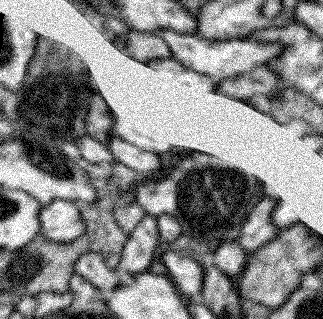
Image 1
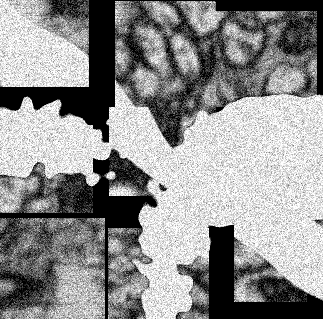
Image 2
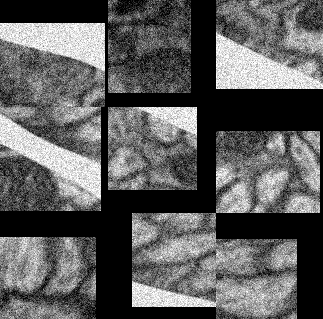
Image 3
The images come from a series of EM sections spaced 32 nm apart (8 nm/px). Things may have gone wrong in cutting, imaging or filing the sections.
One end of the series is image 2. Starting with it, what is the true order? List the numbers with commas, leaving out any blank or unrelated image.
2, 3, 1

